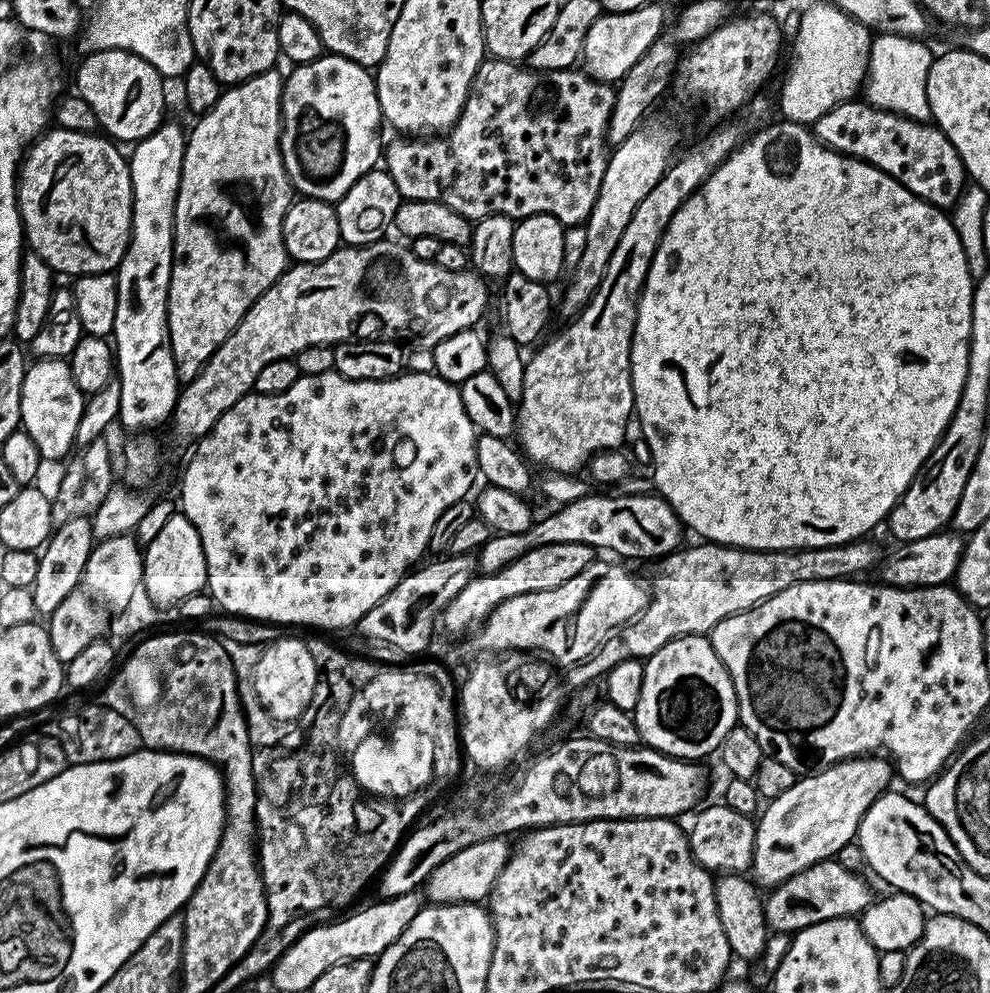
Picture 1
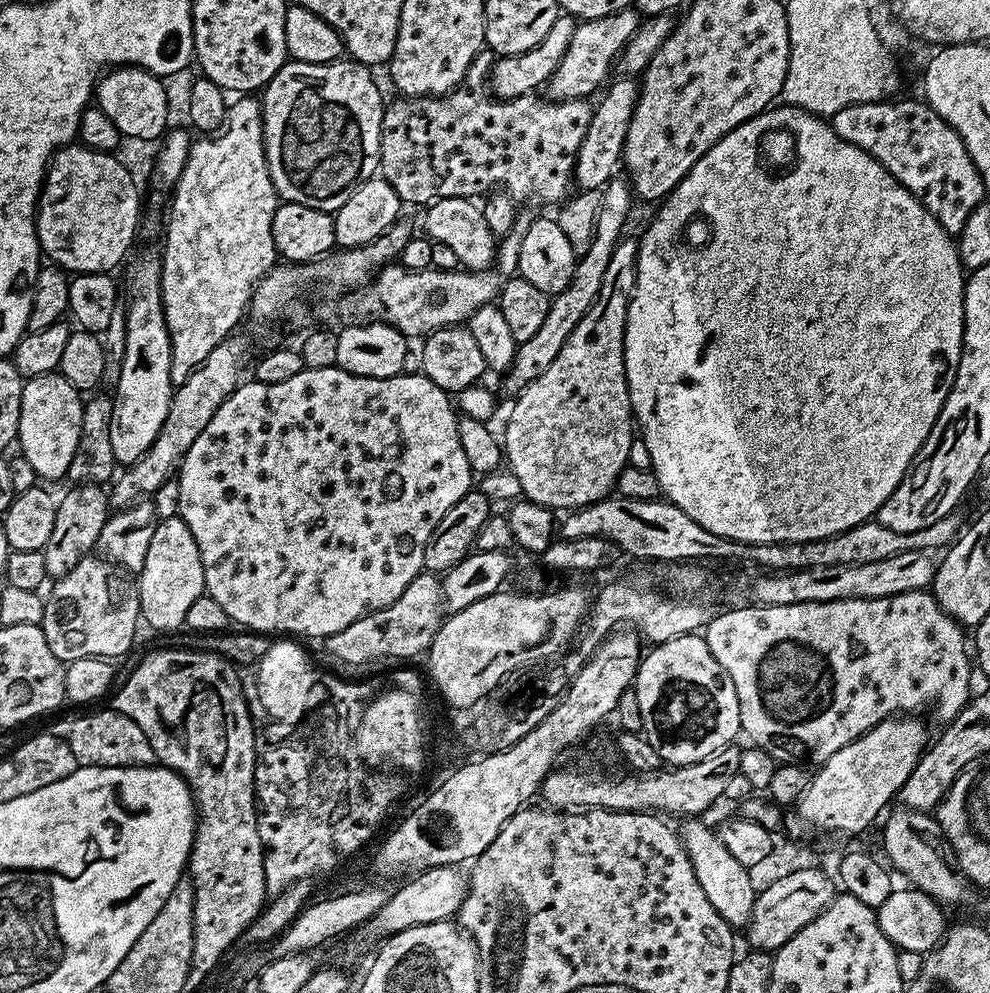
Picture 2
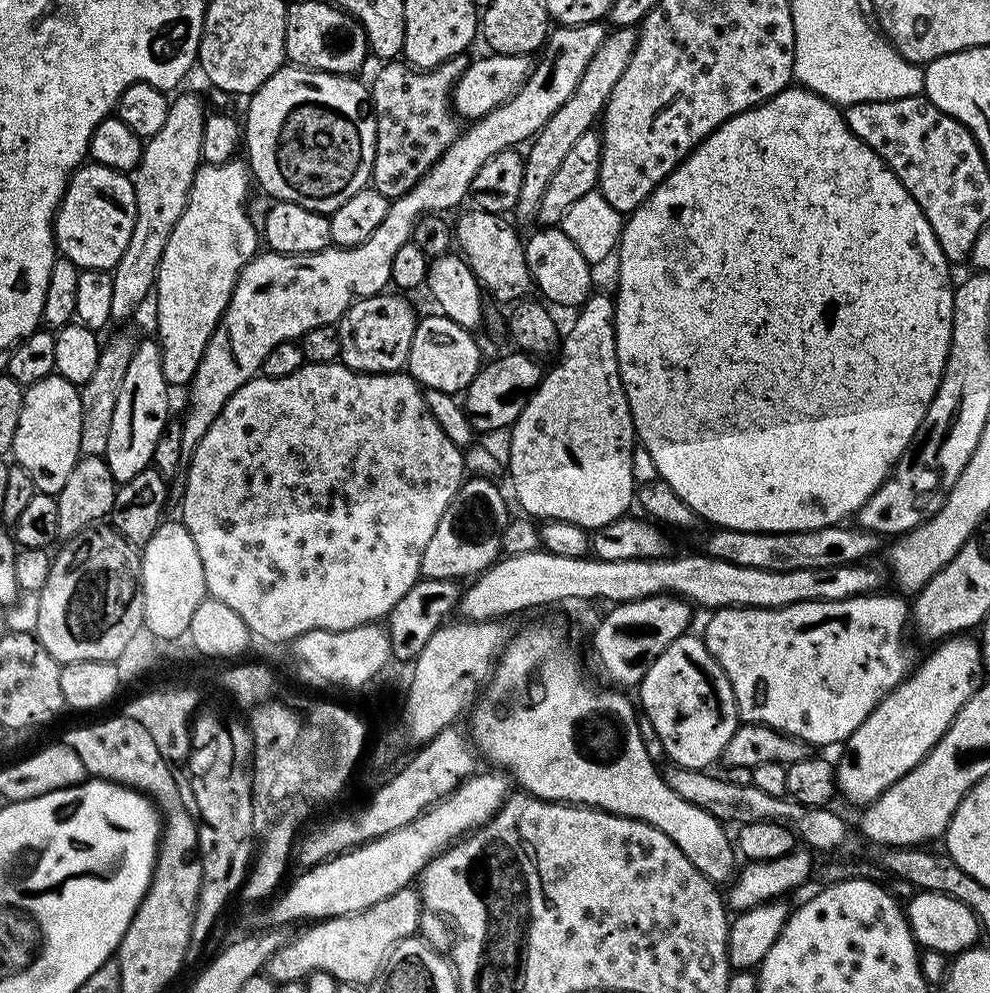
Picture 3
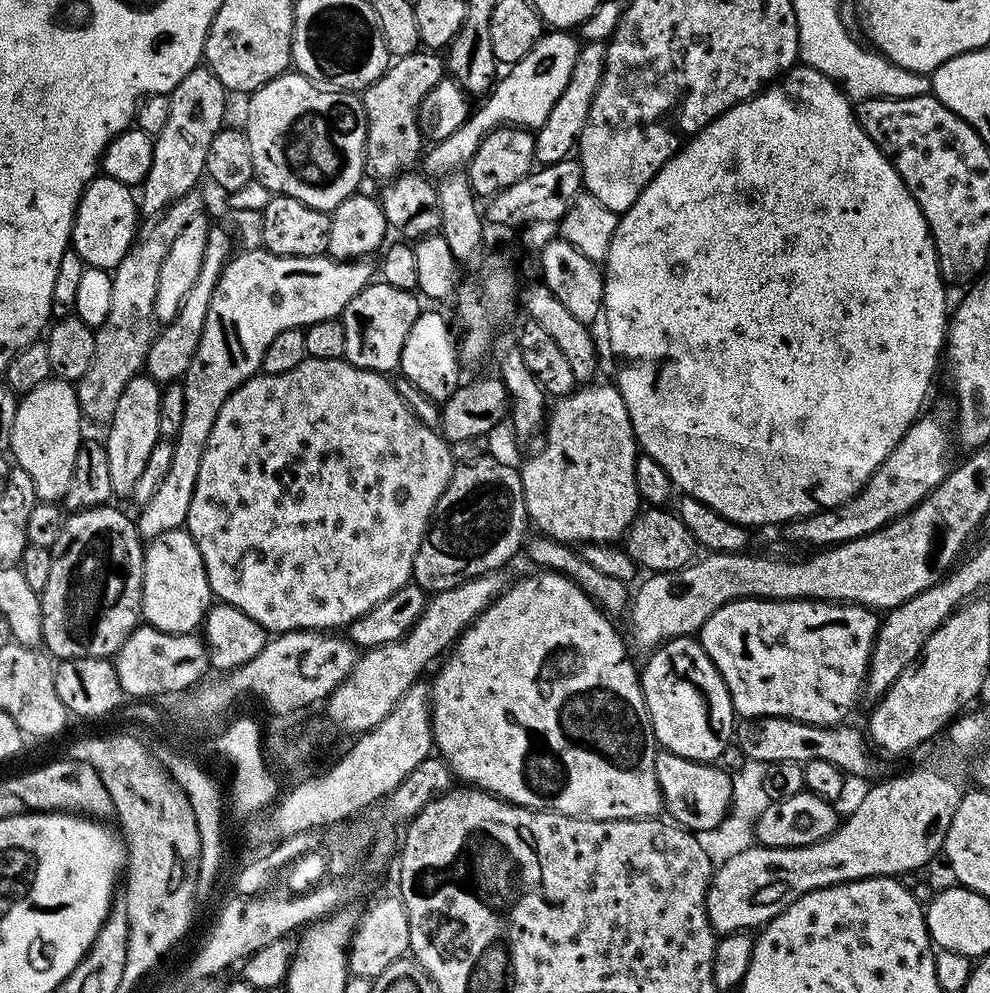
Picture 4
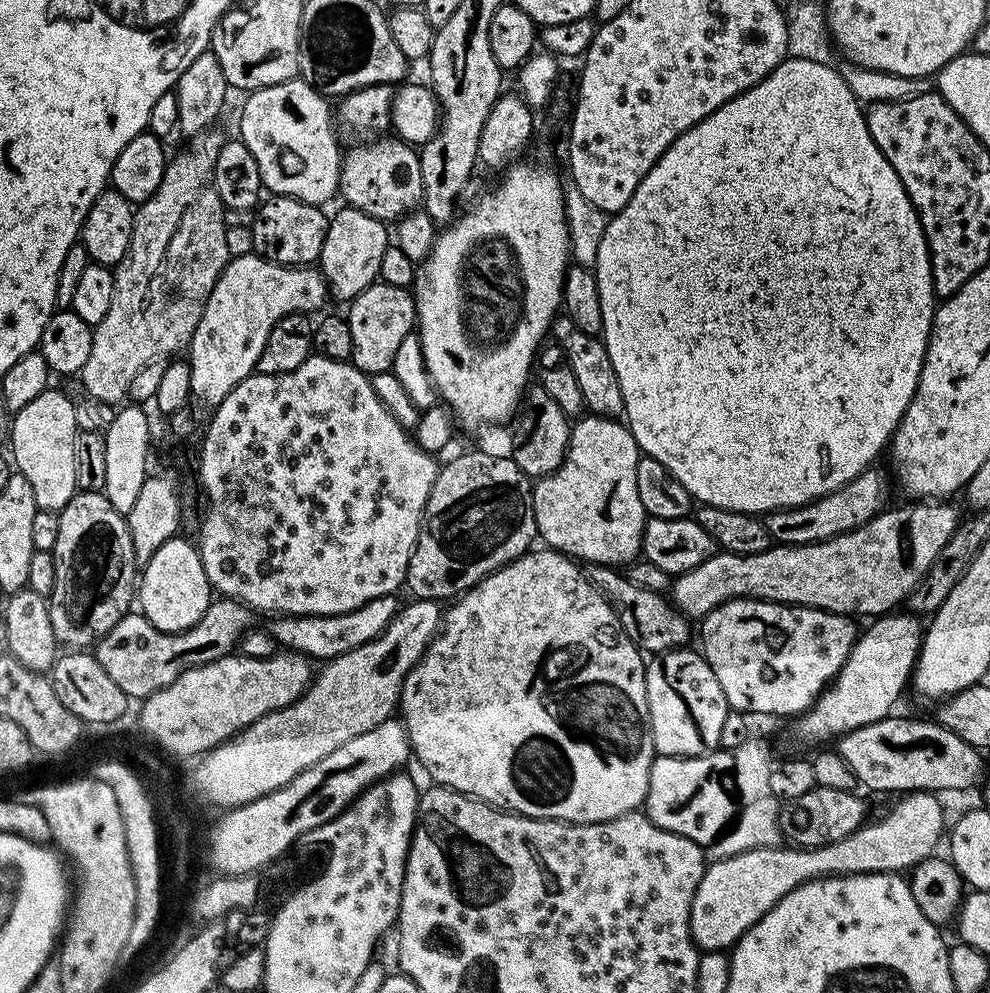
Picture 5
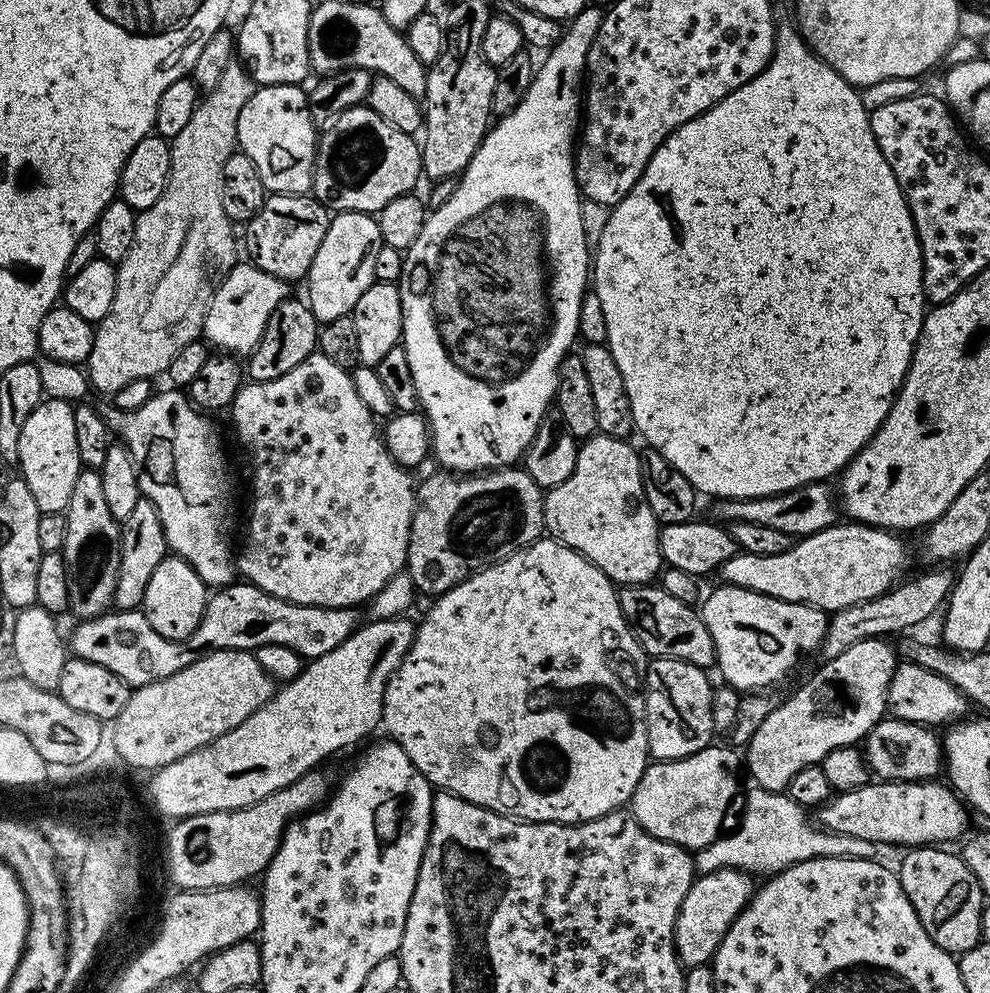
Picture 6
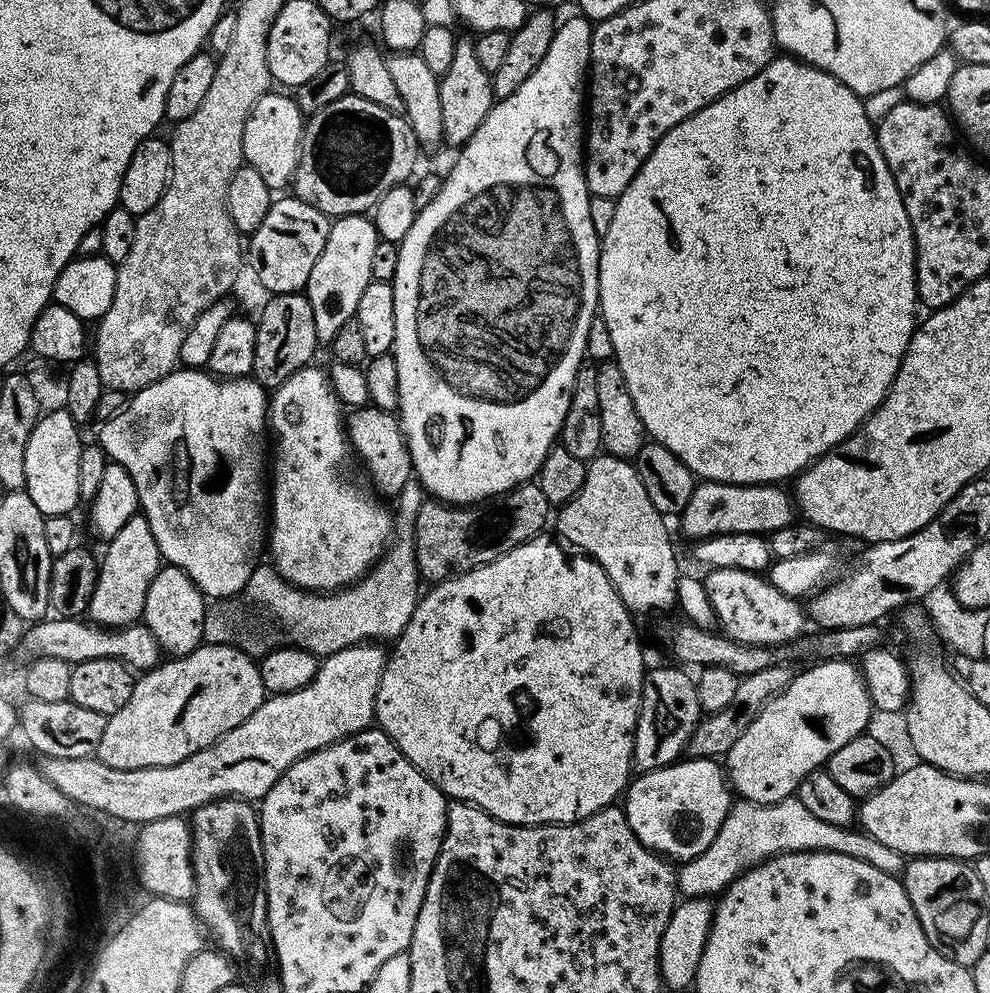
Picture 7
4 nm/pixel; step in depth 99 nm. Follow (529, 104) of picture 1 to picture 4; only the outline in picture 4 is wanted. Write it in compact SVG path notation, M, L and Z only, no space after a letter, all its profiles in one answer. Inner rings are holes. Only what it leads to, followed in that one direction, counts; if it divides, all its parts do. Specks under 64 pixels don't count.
M417 50L389 63L388 68L369 88L364 89L362 99L368 119L366 158L364 171L369 177L391 182L413 167L421 159L426 137L420 131L420 107L422 98L434 90L439 80L445 79L446 64L435 51Z

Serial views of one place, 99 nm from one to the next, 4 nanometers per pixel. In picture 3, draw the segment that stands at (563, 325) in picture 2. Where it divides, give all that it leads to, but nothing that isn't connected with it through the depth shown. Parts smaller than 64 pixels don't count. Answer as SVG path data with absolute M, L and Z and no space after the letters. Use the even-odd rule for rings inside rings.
M512 350L509 356L501 360L492 360L483 365L466 389L466 411L471 417L473 429L485 434L498 429L511 429L512 424L522 414L528 397L540 385L542 368L533 357Z

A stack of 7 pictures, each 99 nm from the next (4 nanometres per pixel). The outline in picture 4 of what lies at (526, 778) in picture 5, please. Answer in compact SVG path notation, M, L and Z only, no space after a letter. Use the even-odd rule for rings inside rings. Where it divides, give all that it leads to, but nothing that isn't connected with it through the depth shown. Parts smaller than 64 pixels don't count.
M547 570L533 571L533 576L524 576L521 580L516 580L507 585L500 593L498 599L492 601L492 605L483 612L474 623L465 628L460 639L452 645L450 651L443 657L444 665L440 668L440 673L433 680L430 680L430 715L432 718L432 743L435 751L441 760L451 769L451 775L458 778L461 776L463 783L468 786L475 786L491 792L493 796L500 797L501 800L508 801L509 804L519 804L522 808L534 808L546 812L557 812L567 816L583 816L585 820L638 820L641 818L656 818L661 815L662 801L660 798L660 787L656 777L656 753L658 745L656 736L652 733L652 720L648 716L648 707L644 701L644 689L640 686L641 673L638 668L632 665L632 660L628 657L630 653L629 645L625 637L616 633L616 628L611 619L601 609L597 608L596 603L583 592L580 587L570 578L566 578L561 572L549 572Z

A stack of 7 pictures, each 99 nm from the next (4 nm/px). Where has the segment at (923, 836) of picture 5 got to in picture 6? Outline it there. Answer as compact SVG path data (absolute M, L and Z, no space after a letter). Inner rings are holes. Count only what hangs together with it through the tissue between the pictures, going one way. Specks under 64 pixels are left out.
M737 868L706 872L693 879L686 898L682 898L682 906L674 922L676 957L685 969L702 966L711 961L722 938L726 938L726 930L730 930L734 918L738 918L738 914L752 899L752 880L753 877L749 873L739 872Z

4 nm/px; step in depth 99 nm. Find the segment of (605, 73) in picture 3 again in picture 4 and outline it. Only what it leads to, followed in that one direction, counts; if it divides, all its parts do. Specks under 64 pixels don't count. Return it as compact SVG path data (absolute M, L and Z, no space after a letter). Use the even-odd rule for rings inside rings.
M605 42L581 43L578 58L574 60L574 71L570 74L570 82L566 82L566 90L562 90L558 102L554 102L554 110L550 110L546 122L542 122L542 126L535 129L537 165L553 164L559 160L567 160L573 155L586 126L594 94L598 94L598 86L602 82L605 47Z

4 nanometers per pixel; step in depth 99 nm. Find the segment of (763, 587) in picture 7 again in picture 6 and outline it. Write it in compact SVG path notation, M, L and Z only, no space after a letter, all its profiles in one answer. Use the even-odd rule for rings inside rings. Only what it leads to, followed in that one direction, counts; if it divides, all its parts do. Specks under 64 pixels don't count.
M721 583L699 605L700 617L710 630L716 651L715 667L724 675L723 683L741 694L772 690L792 672L800 651L815 653L828 629L829 613L809 604L795 604L754 590Z

